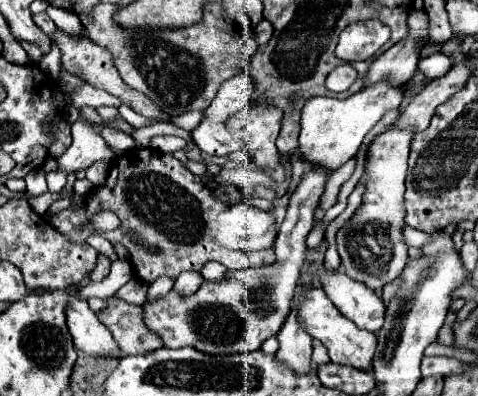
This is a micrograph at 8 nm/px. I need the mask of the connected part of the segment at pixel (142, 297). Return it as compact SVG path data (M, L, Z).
M133 278L125 286L119 288L117 296L123 298L125 302L129 302L129 304L143 304L147 300L147 290L149 290L147 282L143 282L141 278L137 278L137 280Z

